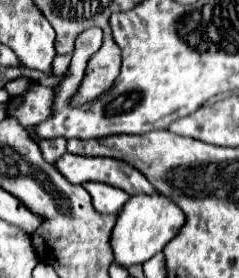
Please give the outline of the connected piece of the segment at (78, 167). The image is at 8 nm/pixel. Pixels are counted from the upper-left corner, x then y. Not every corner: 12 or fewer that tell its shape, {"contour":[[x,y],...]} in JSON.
{"contour":[[66,154],[56,168],[72,182],[106,182],[154,192],[148,178],[116,158]]}

